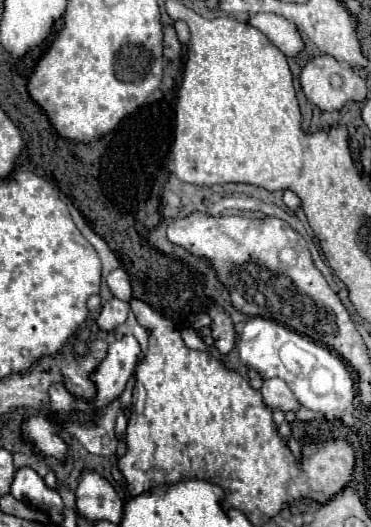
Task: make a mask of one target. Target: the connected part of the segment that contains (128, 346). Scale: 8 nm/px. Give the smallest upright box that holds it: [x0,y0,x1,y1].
[91,335,139,409]

